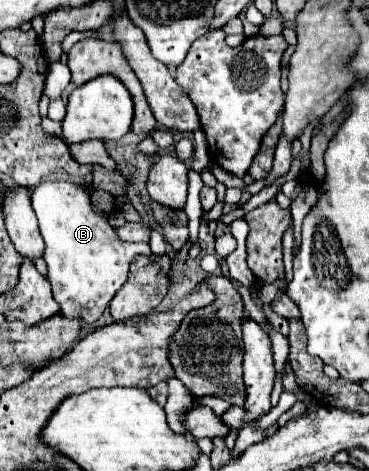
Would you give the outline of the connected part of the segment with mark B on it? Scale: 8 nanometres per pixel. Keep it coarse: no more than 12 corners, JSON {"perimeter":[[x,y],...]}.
{"perimeter":[[89,188],[31,194],[65,318],[95,322],[149,244],[123,242]]}

